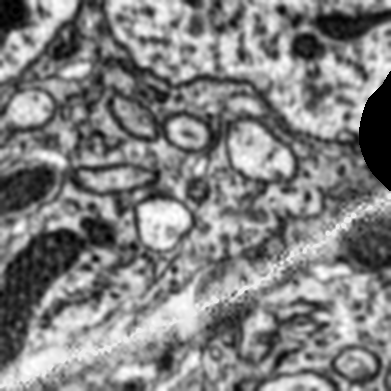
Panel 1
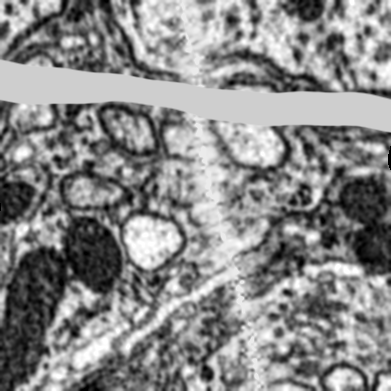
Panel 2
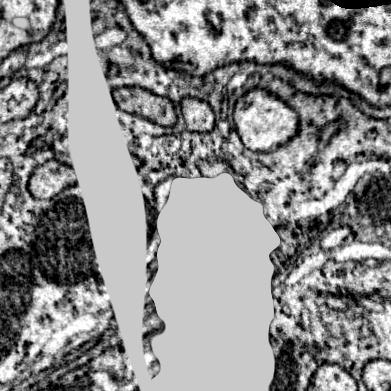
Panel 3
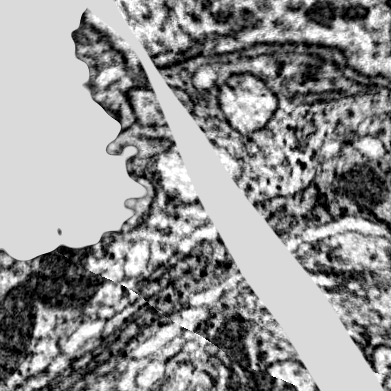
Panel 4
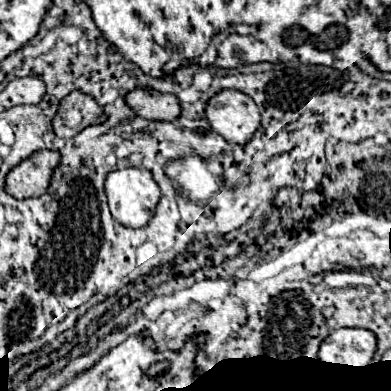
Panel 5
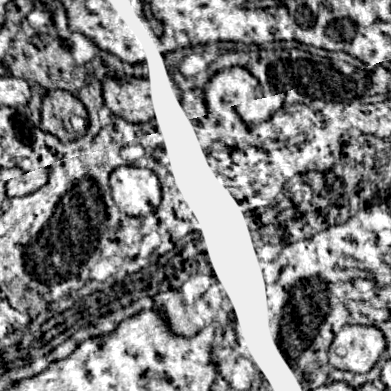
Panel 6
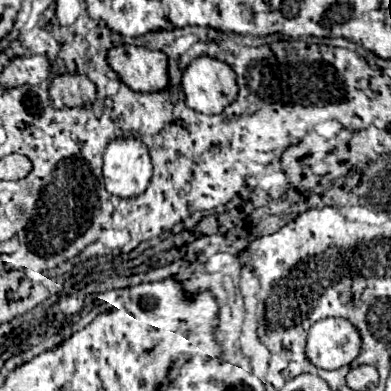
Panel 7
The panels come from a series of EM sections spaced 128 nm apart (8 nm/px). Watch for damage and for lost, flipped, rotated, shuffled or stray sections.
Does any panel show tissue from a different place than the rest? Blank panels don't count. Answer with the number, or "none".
none

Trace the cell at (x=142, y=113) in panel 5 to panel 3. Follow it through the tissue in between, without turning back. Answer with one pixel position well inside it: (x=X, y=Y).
(x=199, y=117)

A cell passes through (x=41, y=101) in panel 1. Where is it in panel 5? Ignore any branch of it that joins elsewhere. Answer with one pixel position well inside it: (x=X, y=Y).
(x=25, y=91)

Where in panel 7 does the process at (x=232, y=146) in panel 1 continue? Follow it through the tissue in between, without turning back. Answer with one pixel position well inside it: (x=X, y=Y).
(x=211, y=86)

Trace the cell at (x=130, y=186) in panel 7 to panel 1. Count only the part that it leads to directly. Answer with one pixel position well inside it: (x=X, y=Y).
(x=162, y=223)

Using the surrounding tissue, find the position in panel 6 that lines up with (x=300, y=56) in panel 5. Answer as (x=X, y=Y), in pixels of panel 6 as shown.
(x=310, y=45)

